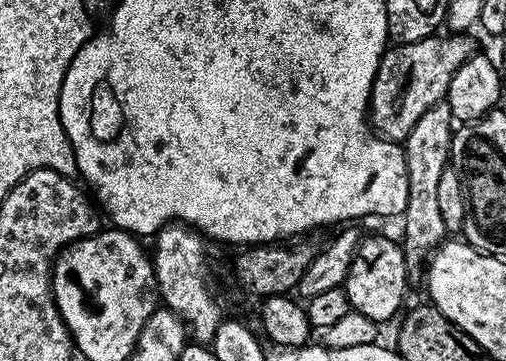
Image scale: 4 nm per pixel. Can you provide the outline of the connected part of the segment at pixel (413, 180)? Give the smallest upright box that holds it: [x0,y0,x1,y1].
[401,104,454,286]

